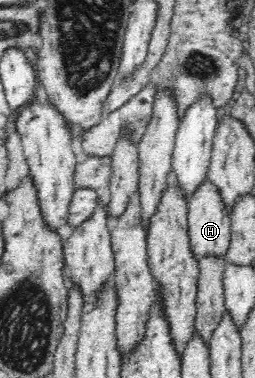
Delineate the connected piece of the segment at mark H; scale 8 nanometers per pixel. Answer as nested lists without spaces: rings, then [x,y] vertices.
[[[209,182],[202,185],[198,195],[194,195],[194,199],[187,205],[187,211],[189,249],[192,258],[196,263],[206,258],[224,260],[225,255],[230,251],[231,217],[218,192]]]

